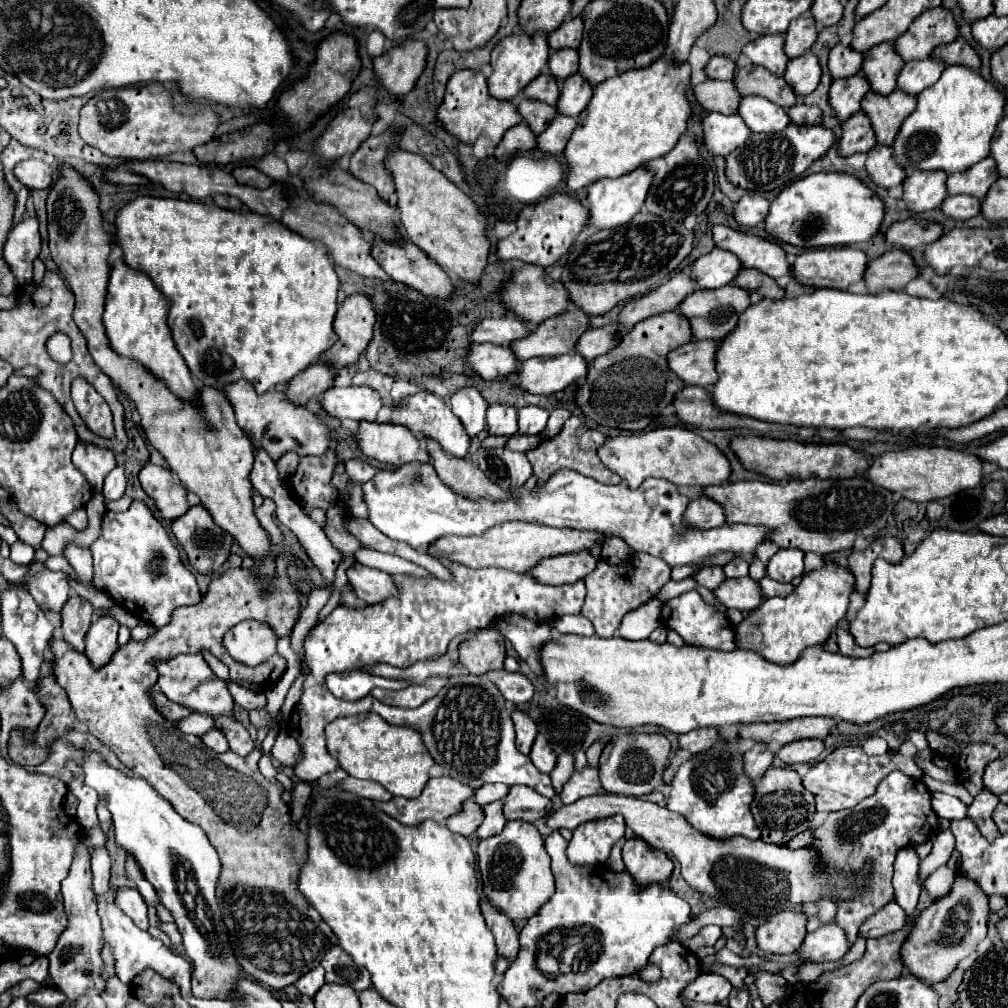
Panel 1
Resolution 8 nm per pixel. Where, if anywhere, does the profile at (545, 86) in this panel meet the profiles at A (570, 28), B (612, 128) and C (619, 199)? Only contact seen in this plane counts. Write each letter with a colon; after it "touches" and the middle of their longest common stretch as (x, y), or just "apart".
A: apart
B: apart
C: apart

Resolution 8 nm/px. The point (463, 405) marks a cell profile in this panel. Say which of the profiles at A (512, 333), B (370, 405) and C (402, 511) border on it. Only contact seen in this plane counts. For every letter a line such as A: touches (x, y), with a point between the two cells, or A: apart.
A: apart
B: apart
C: apart

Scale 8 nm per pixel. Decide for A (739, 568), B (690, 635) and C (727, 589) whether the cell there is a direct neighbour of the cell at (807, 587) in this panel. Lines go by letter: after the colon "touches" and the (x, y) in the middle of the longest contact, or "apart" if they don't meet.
A: apart
B: touches (734, 637)
C: touches (759, 606)

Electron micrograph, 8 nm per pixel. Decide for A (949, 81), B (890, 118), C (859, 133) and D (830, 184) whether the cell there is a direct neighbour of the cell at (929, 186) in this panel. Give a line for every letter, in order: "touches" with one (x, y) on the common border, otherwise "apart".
A: touches (928, 171)
B: apart
C: apart
D: apart

